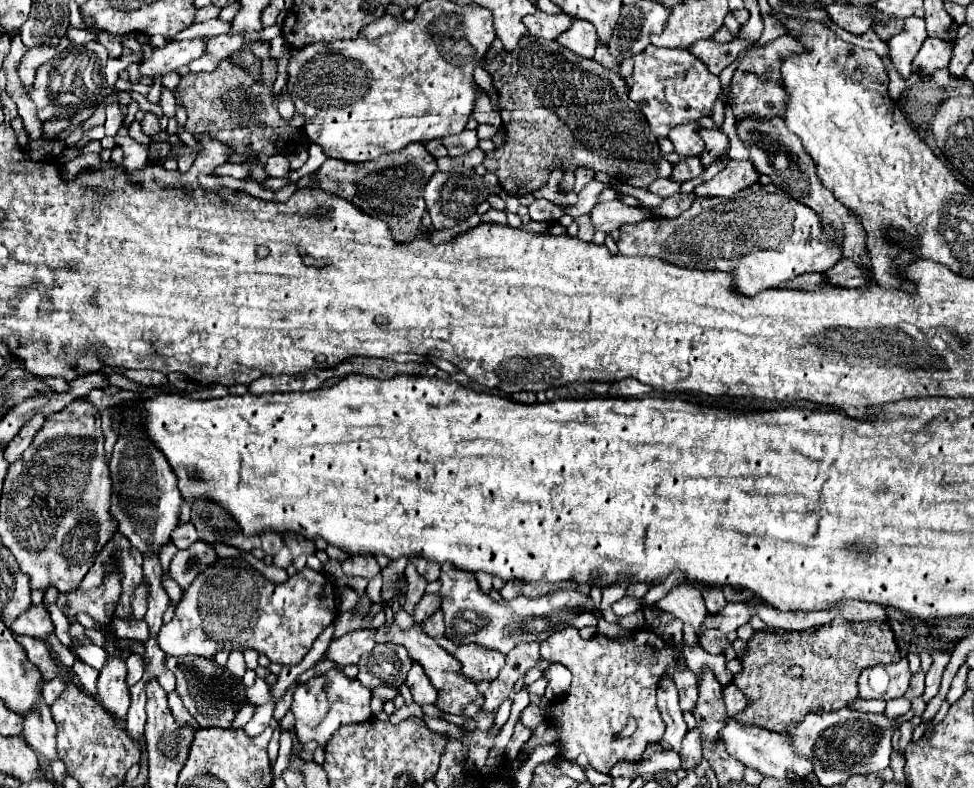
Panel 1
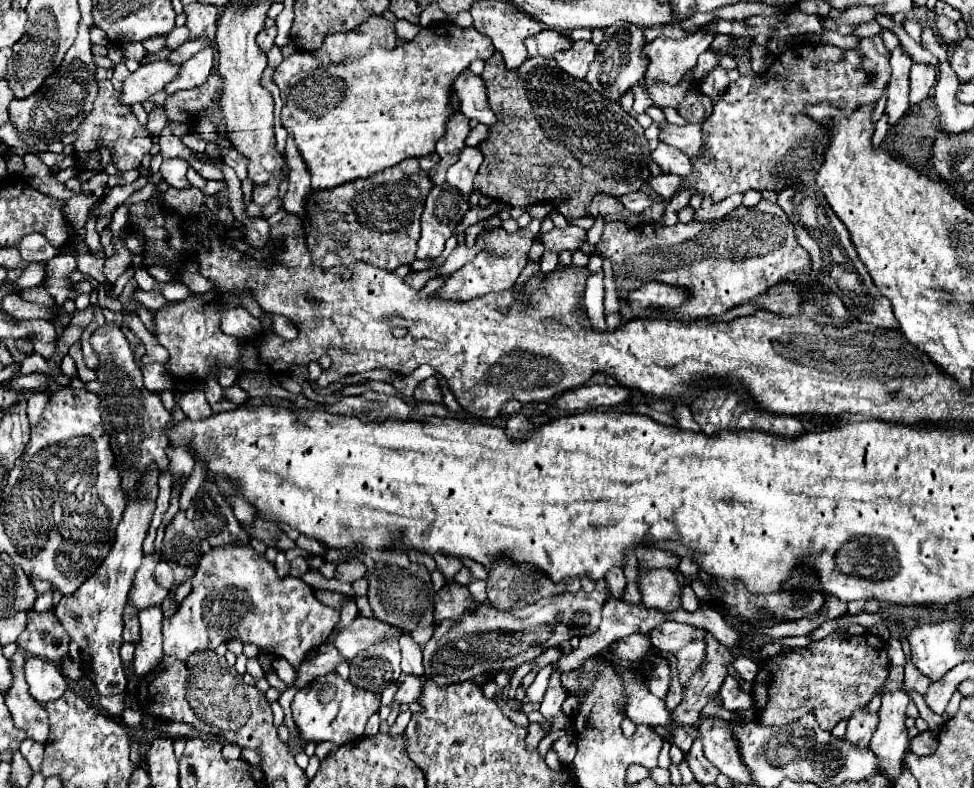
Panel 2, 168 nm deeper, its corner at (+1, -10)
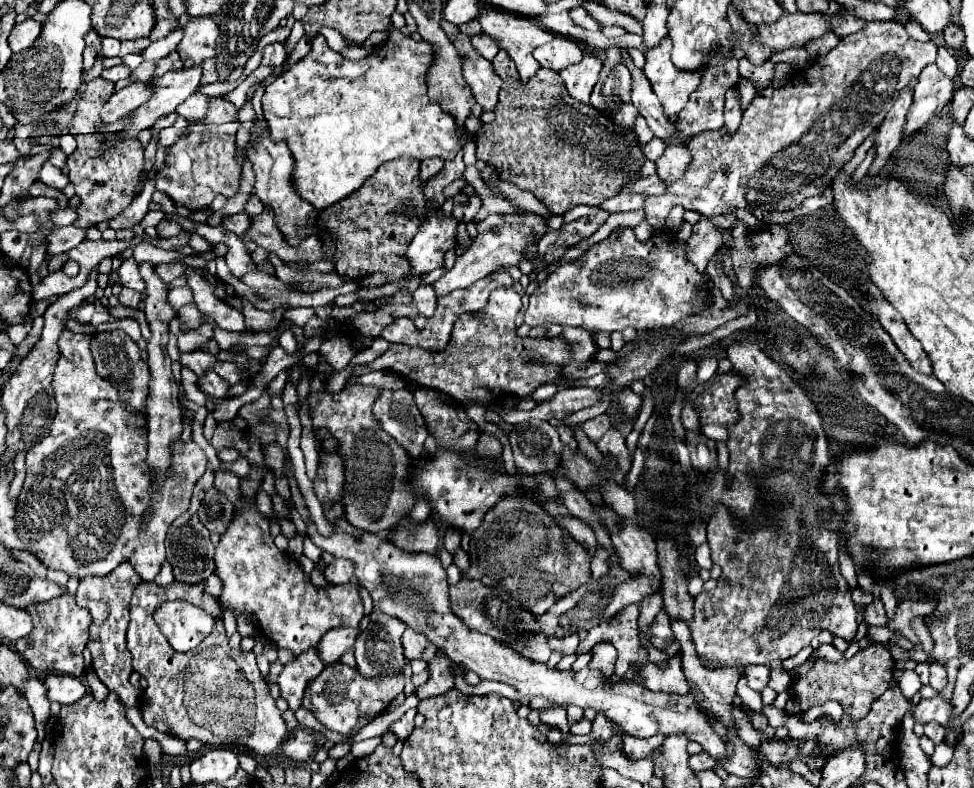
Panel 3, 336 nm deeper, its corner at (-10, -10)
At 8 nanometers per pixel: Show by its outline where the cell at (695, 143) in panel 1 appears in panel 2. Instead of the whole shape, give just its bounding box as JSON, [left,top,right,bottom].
[651,143,693,177]

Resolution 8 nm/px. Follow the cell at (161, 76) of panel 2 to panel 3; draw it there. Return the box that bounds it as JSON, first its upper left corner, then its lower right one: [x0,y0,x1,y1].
[102,81,152,123]

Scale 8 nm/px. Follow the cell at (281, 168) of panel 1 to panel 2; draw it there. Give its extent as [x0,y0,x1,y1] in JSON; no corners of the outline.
[252,183,279,207]

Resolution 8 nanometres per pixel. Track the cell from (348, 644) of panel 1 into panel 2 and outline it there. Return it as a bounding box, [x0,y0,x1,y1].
[293,643,343,689]

